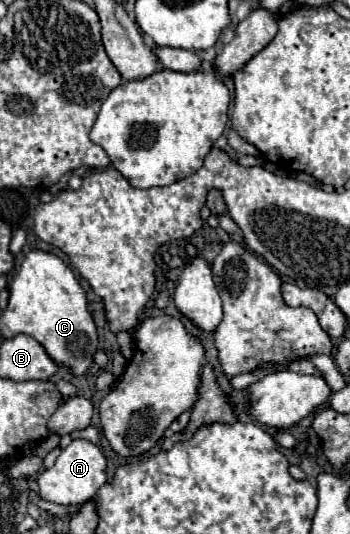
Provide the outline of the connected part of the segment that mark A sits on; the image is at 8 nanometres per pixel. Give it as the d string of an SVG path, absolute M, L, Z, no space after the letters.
M75 439L69 447L63 449L63 453L57 457L51 469L43 469L43 473L39 473L37 477L39 497L57 505L81 505L89 501L99 491L99 487L105 485L107 481L105 469L107 469L107 459L99 451L99 447L95 447L91 441Z

